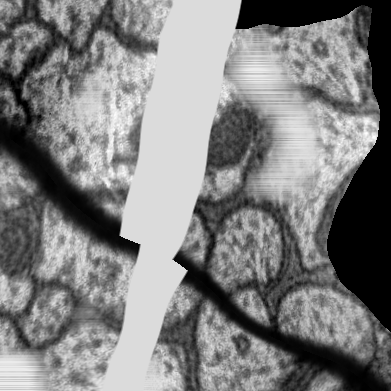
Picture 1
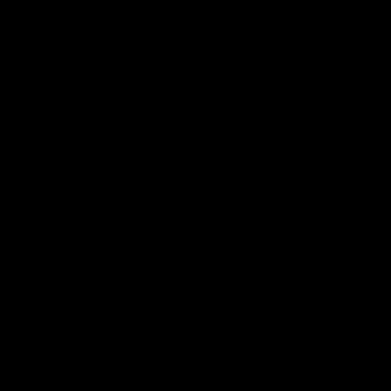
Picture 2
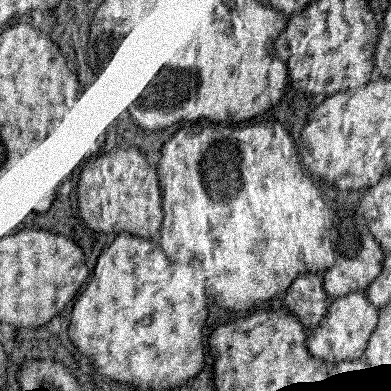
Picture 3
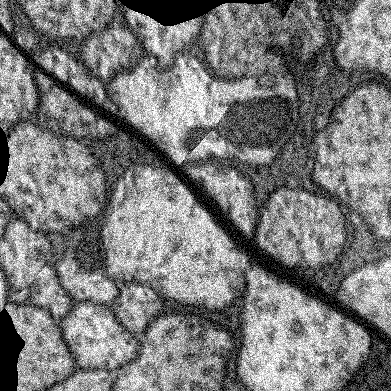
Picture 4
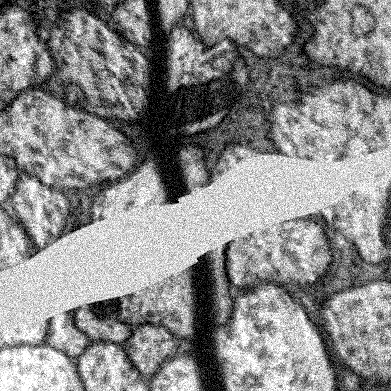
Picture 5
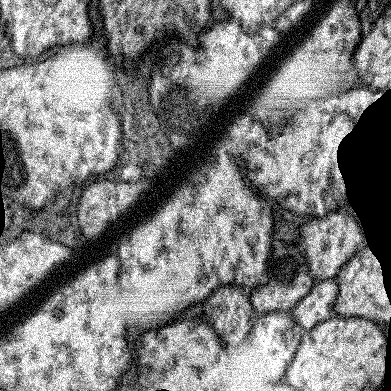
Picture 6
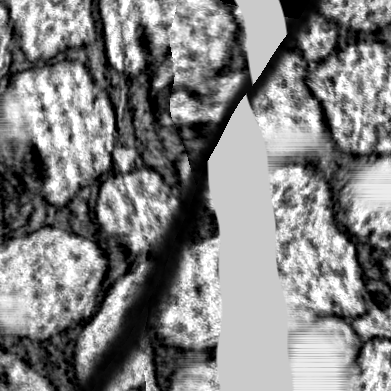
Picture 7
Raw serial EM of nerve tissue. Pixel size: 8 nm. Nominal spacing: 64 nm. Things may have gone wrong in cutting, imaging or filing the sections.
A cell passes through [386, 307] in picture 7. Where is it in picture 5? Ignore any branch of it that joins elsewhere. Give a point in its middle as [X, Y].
[96, 317]

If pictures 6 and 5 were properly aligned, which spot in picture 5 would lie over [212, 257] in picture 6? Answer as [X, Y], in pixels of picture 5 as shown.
[167, 305]

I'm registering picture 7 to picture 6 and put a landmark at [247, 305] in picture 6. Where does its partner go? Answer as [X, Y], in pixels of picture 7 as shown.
[350, 330]

